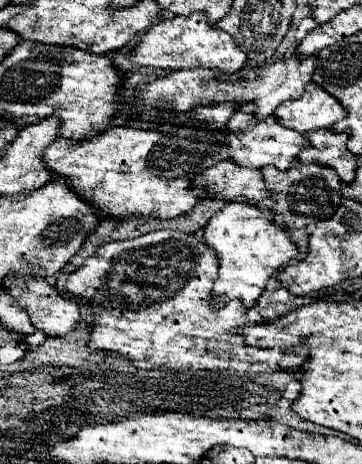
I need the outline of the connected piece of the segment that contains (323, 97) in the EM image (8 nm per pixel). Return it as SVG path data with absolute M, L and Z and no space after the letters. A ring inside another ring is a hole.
M310 82L300 98L278 106L274 116L284 126L310 132L318 128L330 128L338 120L346 118L346 110L336 98L332 98L332 94L326 94L320 86Z

